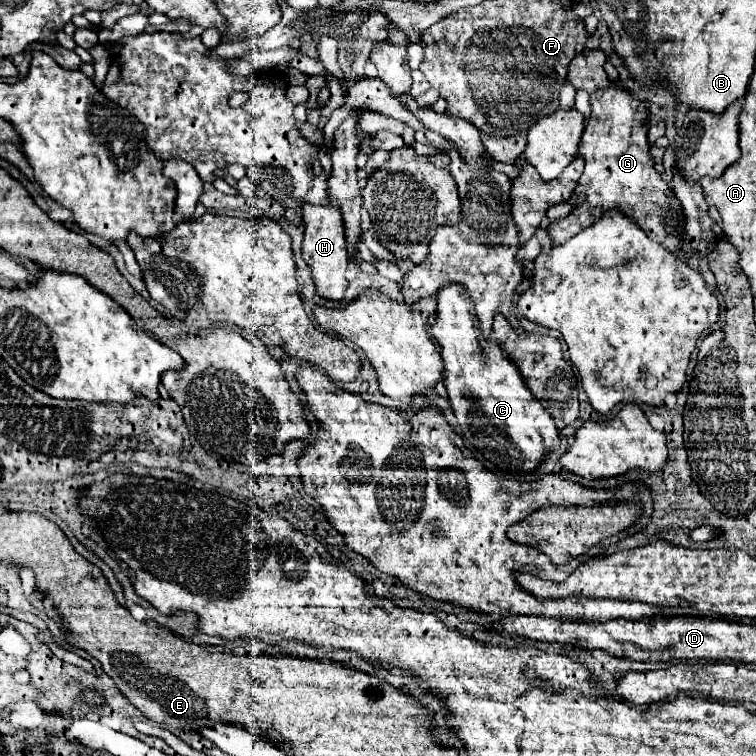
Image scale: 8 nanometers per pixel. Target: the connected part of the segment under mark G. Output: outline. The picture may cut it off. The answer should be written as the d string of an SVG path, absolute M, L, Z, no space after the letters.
M610 83L606 91L596 91L590 97L590 103L592 117L586 123L578 149L578 155L586 165L574 189L574 195L582 193L584 201L576 203L568 217L552 221L552 225L548 227L552 245L562 245L562 241L568 241L582 229L594 225L594 221L598 221L602 213L618 209L620 213L626 213L626 217L636 221L648 237L654 237L654 241L662 243L664 249L678 255L682 251L686 221L680 201L656 173L654 161L648 153L650 145L646 139L646 105L616 83Z

